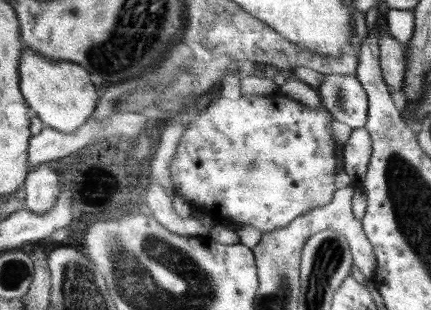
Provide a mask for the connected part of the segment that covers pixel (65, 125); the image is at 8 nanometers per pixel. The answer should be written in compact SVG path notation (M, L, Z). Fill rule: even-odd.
M29 47L23 49L19 63L19 86L28 107L42 123L62 133L74 133L93 115L101 90L90 80L85 67L38 55Z

